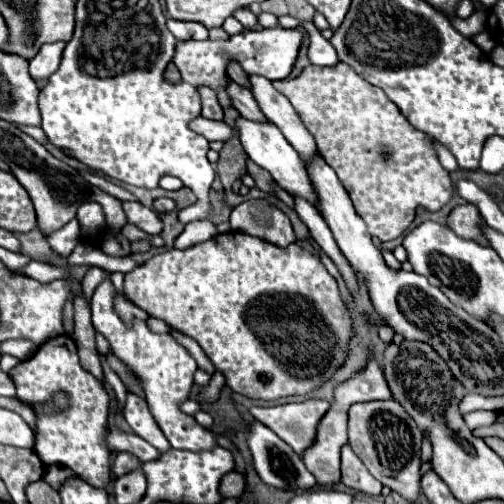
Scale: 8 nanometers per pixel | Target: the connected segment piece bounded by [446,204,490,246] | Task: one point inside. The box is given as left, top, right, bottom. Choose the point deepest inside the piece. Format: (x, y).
(464, 220)

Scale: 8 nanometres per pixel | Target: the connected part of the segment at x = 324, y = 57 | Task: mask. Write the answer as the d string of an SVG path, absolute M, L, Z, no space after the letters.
M308 22L304 24L308 36L310 36L310 44L308 44L308 60L312 64L320 64L320 66L334 66L338 62L336 50L334 46L320 34L320 30Z

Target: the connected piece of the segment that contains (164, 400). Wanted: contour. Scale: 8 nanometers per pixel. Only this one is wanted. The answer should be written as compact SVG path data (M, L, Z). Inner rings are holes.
M104 280L94 290L94 296L92 296L94 328L106 336L114 354L118 358L122 358L142 380L144 392L146 392L146 402L152 408L152 414L154 414L160 430L166 434L168 442L172 444L172 448L182 448L182 450L192 450L192 452L204 452L204 450L216 448L220 434L200 426L194 416L184 414L180 410L182 402L186 402L190 396L190 388L194 384L194 372L198 368L192 354L182 344L178 344L172 338L172 334L150 332L144 320L136 320L132 326L126 326L114 312L112 300L114 300L112 282Z

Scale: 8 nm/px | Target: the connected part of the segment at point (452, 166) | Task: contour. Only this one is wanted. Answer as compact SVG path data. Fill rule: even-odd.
M434 140L434 144L436 144L436 150L438 150L438 154L440 154L440 164L448 170L448 172L454 172L454 170L458 170L458 164L456 164L456 158L442 146L442 144L438 144L436 140Z

